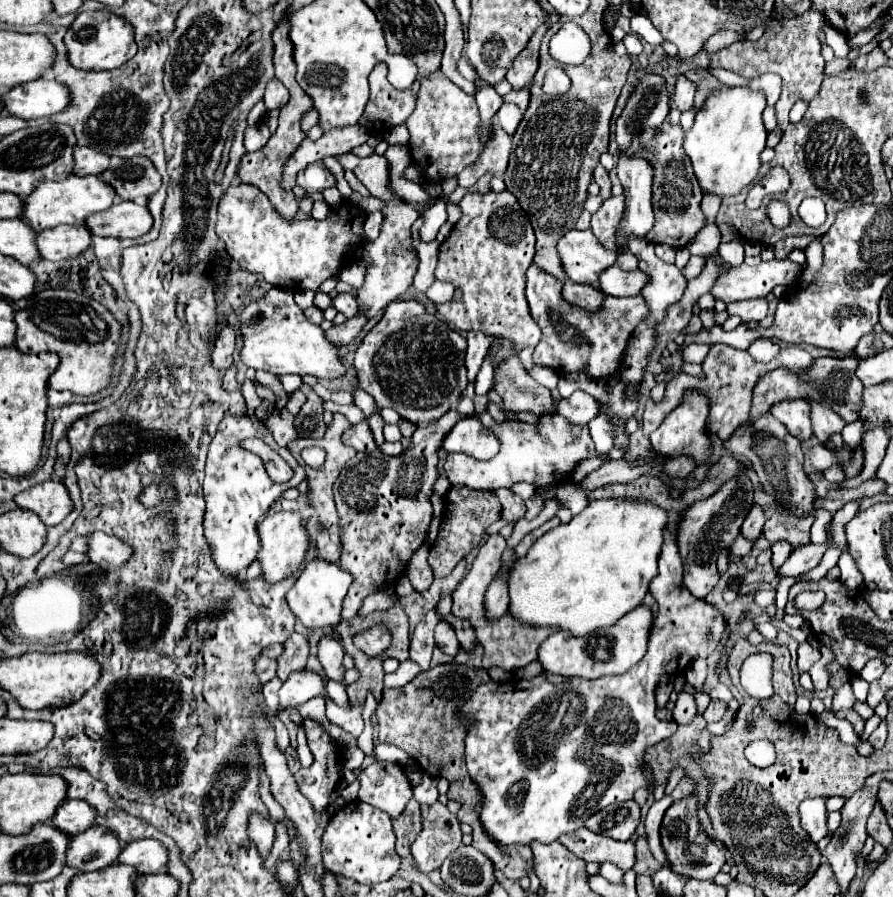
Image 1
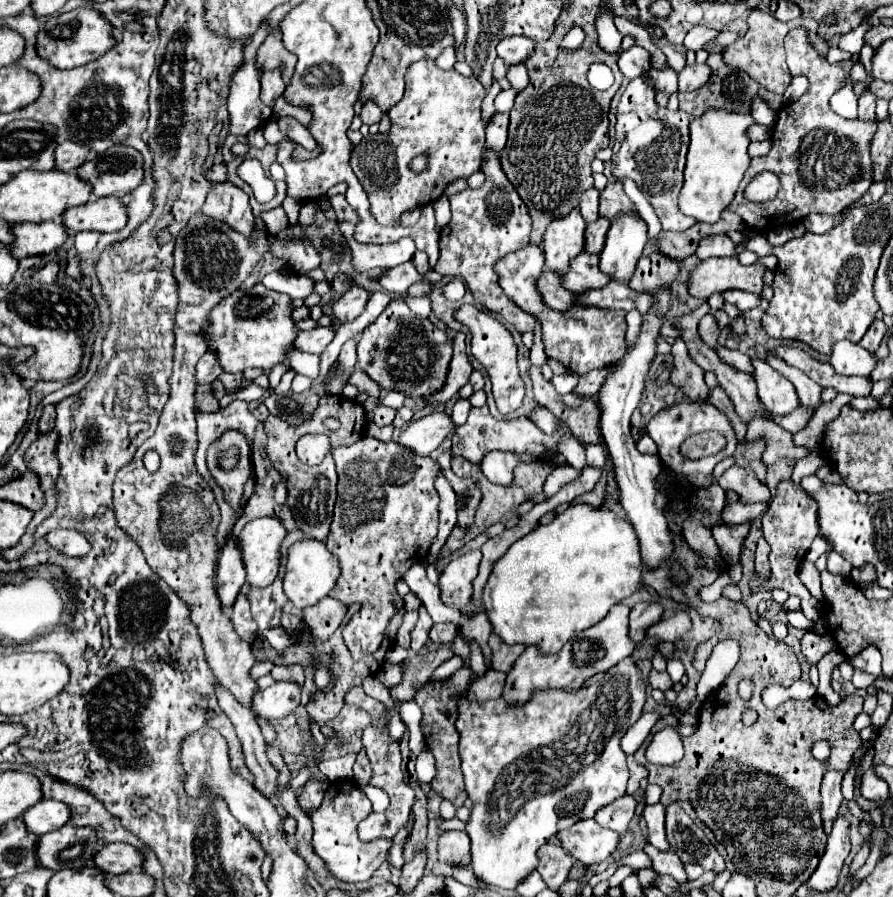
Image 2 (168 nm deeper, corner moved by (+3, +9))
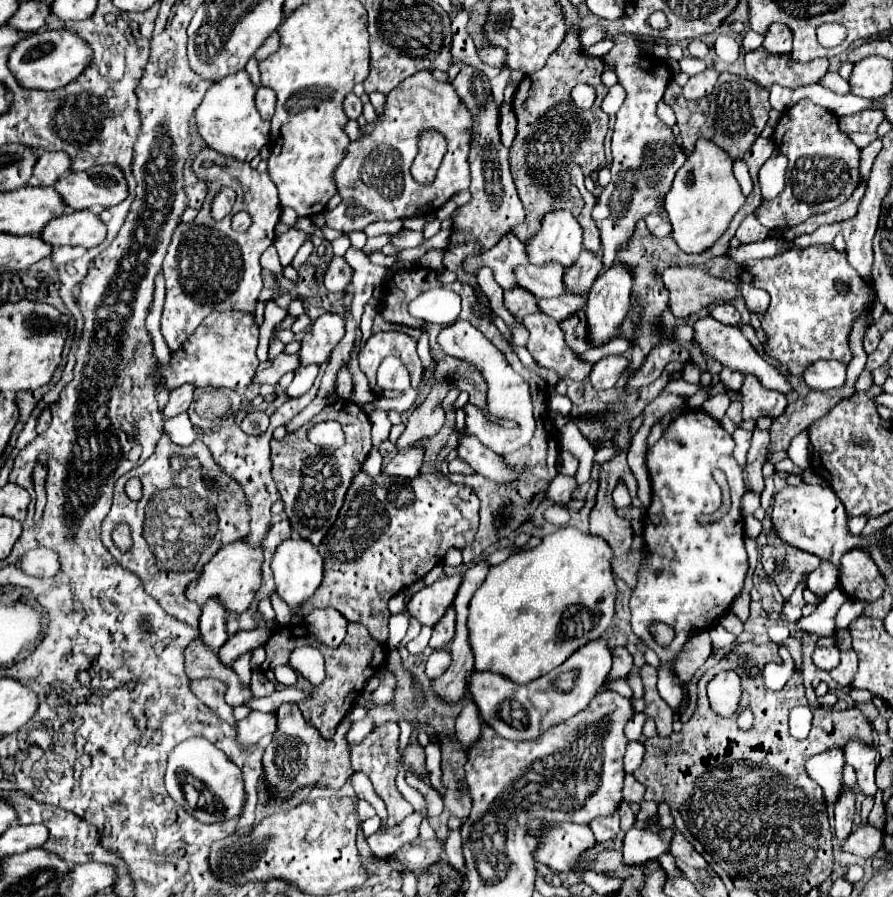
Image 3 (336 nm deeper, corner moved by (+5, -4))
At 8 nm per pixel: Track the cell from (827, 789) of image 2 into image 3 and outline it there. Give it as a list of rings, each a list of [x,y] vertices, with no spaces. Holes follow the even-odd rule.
[[[831,747],[825,753],[811,757],[805,767],[809,777],[823,787],[825,803],[835,803],[843,787],[843,767],[845,767],[843,749]]]

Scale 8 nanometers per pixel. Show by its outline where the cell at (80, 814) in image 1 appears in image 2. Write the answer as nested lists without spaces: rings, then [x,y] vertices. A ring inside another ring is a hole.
[[[41,800],[23,812],[25,826],[37,836],[43,836],[55,828],[65,826],[69,818],[71,818],[71,810],[67,808],[67,804],[55,800]]]

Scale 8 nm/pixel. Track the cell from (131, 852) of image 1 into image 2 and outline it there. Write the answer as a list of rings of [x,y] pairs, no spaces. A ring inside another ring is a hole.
[[[105,844],[95,854],[95,866],[109,874],[123,874],[143,866],[143,852],[131,844]]]

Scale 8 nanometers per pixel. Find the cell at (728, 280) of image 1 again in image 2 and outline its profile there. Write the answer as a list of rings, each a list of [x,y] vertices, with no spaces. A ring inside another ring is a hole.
[[[735,256],[703,260],[689,276],[689,294],[707,300],[715,292],[729,288],[741,288],[747,292],[761,294],[765,266],[761,262],[743,266]]]

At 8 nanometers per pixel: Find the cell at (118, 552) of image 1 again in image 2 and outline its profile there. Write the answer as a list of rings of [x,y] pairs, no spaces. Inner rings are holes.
[[[51,530],[45,538],[55,550],[67,556],[85,556],[91,550],[91,542],[75,530]]]

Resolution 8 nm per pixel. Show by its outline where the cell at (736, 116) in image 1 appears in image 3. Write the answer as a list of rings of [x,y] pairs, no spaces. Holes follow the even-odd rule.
[[[699,139],[665,195],[665,211],[669,213],[669,221],[673,225],[671,237],[681,251],[703,253],[725,233],[743,203],[745,197],[733,175],[733,159],[713,141]]]

